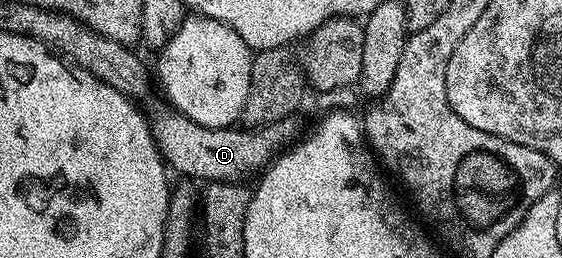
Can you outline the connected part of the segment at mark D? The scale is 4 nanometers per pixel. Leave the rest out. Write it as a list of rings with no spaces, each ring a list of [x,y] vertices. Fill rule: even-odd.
[[[167,109],[155,117],[155,141],[159,144],[162,160],[172,170],[188,173],[191,177],[204,177],[204,182],[244,180],[246,173],[258,174],[267,168],[276,156],[282,154],[300,136],[298,120],[287,117],[284,121],[264,124],[256,133],[240,127],[211,129],[194,116],[174,113]],[[295,137],[295,138],[294,138]],[[175,168],[175,169],[174,169]]]

